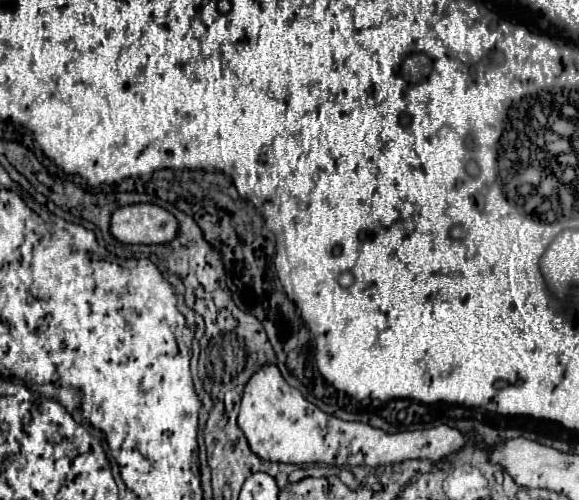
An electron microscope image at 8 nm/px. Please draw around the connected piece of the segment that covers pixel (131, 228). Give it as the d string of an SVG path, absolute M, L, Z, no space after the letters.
M129 204L111 214L111 234L125 244L165 244L177 236L177 220L155 204Z

